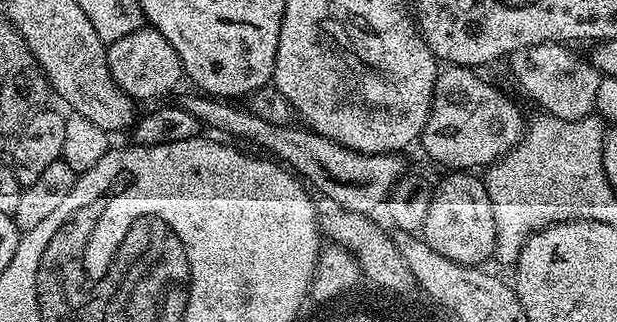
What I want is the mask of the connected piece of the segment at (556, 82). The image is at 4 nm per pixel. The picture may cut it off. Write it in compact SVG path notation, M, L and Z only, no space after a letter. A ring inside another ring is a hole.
M563 42L554 44L534 44L511 53L511 76L519 83L519 88L546 115L562 120L576 120L592 115L597 102L597 86L601 74L590 59L578 56L574 47Z

